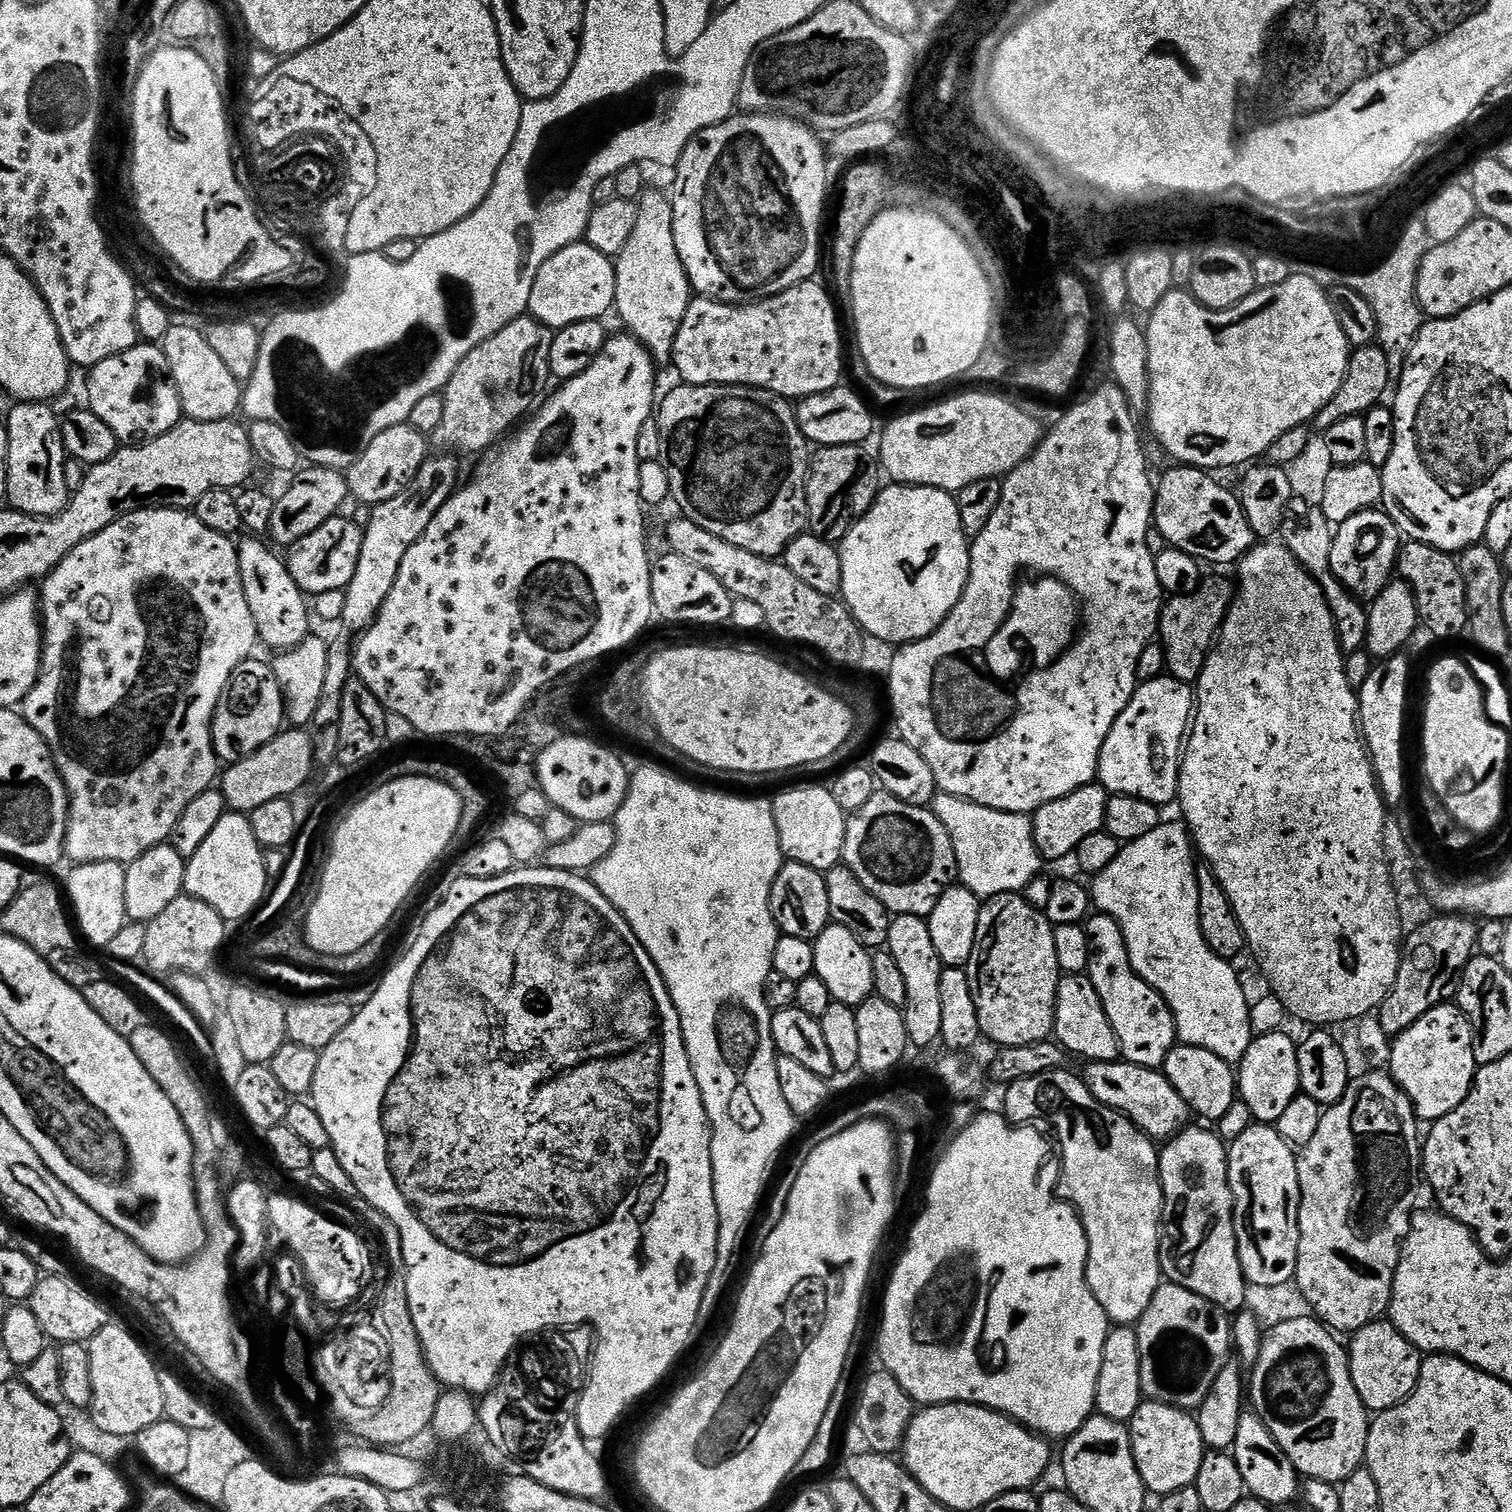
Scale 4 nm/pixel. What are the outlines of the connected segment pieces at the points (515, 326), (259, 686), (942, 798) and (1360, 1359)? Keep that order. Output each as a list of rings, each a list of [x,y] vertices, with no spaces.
[[[525,314],[502,326],[502,330],[486,338],[486,342],[474,346],[474,350],[470,350],[470,354],[462,358],[462,362],[442,389],[442,426],[432,433],[431,443],[440,447],[437,449],[447,450],[452,454],[484,451],[487,453],[501,437],[511,433],[533,411],[534,405],[541,399],[540,391],[547,386],[548,380],[550,381],[550,346],[553,335],[553,329],[538,322],[530,314]]]
[[[256,659],[242,661],[234,674],[230,674],[212,715],[212,745],[216,759],[221,762],[246,759],[280,735],[285,727],[284,695],[280,692],[276,676],[267,663]]]
[[[937,791],[930,805],[930,811],[938,817],[942,826],[946,826],[946,830],[950,834],[956,855],[956,871],[959,883],[963,887],[969,888],[975,896],[987,898],[1007,892],[1020,894],[1035,876],[1041,875],[1042,857],[1034,842],[1031,815],[1014,814],[1013,812],[978,806],[974,802],[951,796],[942,791]]]
[[[1384,1318],[1374,1320],[1372,1323],[1351,1333],[1350,1340],[1352,1340],[1352,1344],[1347,1345],[1350,1374],[1354,1386],[1358,1390],[1358,1398],[1362,1398],[1364,1407],[1368,1409],[1369,1413],[1379,1414],[1390,1410],[1401,1404],[1407,1396],[1412,1395],[1412,1391],[1416,1389],[1416,1383],[1418,1382],[1422,1353],[1393,1324]]]

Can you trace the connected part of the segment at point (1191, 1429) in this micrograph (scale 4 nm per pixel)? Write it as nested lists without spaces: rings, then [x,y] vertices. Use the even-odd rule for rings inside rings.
[[[1145,1399],[1130,1421],[1130,1431],[1134,1462],[1149,1493],[1162,1497],[1195,1485],[1206,1449],[1202,1430],[1191,1411]]]

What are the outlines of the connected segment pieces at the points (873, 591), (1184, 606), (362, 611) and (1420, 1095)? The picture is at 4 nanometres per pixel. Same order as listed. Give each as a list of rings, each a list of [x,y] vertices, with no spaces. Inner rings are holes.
[[[889,483],[881,487],[868,513],[844,535],[838,547],[842,558],[839,595],[843,603],[869,637],[885,640],[891,646],[912,644],[938,630],[966,590],[972,549],[970,538],[962,530],[962,518],[958,518],[956,497],[951,492]]]
[[[1212,576],[1201,579],[1200,588],[1185,596],[1171,597],[1160,610],[1158,643],[1166,654],[1167,675],[1173,676],[1183,684],[1192,686],[1199,680],[1208,653],[1224,625],[1224,616],[1232,605],[1234,584],[1224,576]]]
[[[452,454],[429,455],[418,474],[403,490],[369,511],[372,513],[368,516],[368,524],[363,525],[364,537],[362,554],[358,554],[358,570],[348,583],[345,606],[339,620],[346,631],[362,634],[376,623],[382,602],[386,602],[386,594],[394,590],[394,578],[398,578],[398,570],[402,567],[402,558],[406,558],[406,550],[410,550],[410,546],[418,542],[422,534],[426,534],[426,526],[434,522],[434,514],[442,510],[444,503],[461,483],[460,464],[456,460],[459,459]]]
[[[1455,1003],[1439,1004],[1434,1010],[1422,1014],[1414,1026],[1410,1026],[1391,1041],[1390,1075],[1403,1092],[1408,1095],[1412,1108],[1421,1121],[1435,1122],[1454,1110],[1472,1089],[1472,1079],[1476,1076],[1477,1062],[1472,1045],[1473,1027],[1463,1010]]]

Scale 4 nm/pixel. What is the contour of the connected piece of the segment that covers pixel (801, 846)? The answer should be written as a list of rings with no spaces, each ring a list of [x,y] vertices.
[[[804,784],[801,788],[788,788],[773,795],[771,801],[774,826],[778,826],[778,842],[785,861],[801,863],[820,873],[829,872],[843,861],[848,822],[842,806],[834,802],[831,787]]]

